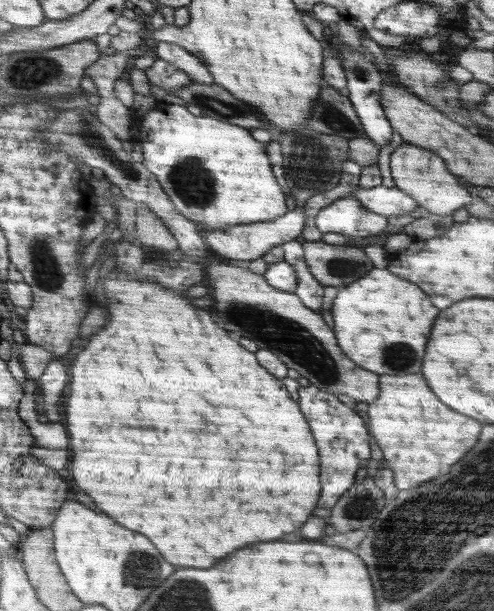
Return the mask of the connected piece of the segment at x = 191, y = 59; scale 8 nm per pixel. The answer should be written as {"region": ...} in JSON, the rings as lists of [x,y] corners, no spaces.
{"region":[[[160,41],[156,48],[158,59],[168,61],[175,64],[181,71],[184,71],[194,83],[212,84],[214,78],[210,76],[210,72],[206,70],[206,64],[194,56],[187,49],[182,48],[178,44]]]}

